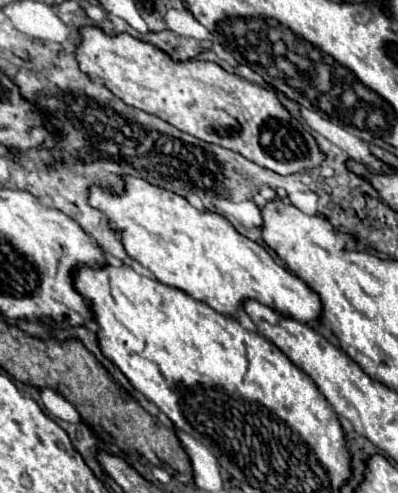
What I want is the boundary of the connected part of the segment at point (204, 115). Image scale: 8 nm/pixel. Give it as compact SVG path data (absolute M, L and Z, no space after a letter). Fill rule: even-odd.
M84 27L80 35L82 43L76 51L80 69L92 79L100 79L124 103L154 113L176 129L206 143L238 151L278 175L310 171L326 159L316 139L290 115L274 91L246 83L210 61L174 63L160 49L128 33L110 37L102 29Z

